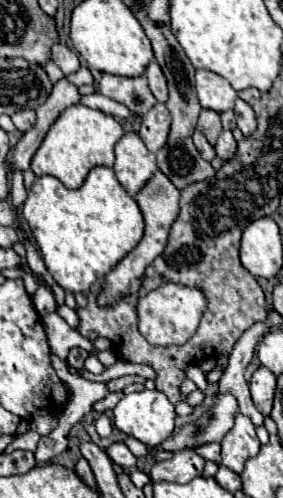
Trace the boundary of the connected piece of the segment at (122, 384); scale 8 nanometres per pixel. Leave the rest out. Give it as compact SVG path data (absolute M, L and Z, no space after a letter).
M127 375L107 382L105 385L110 393L123 390L133 383L144 383L145 379L137 375Z

